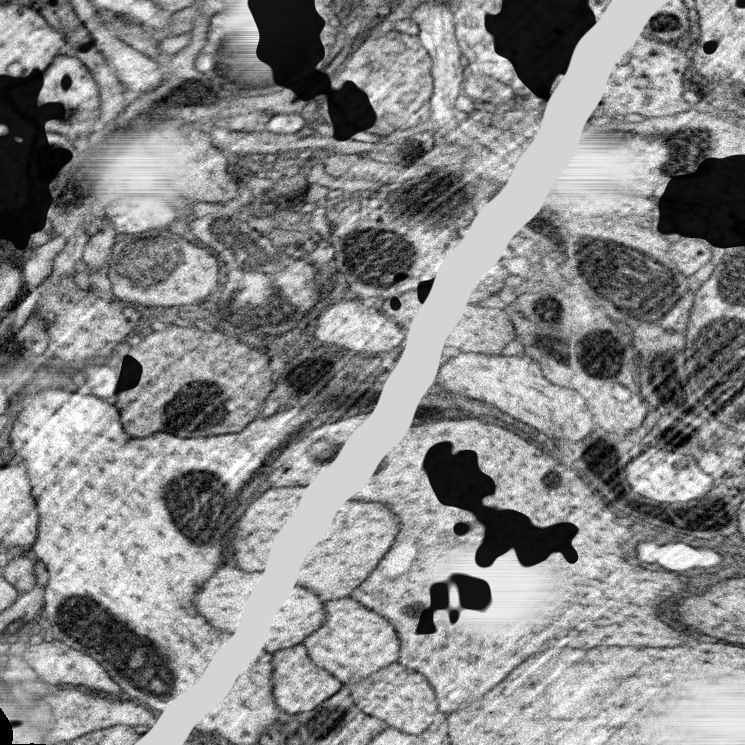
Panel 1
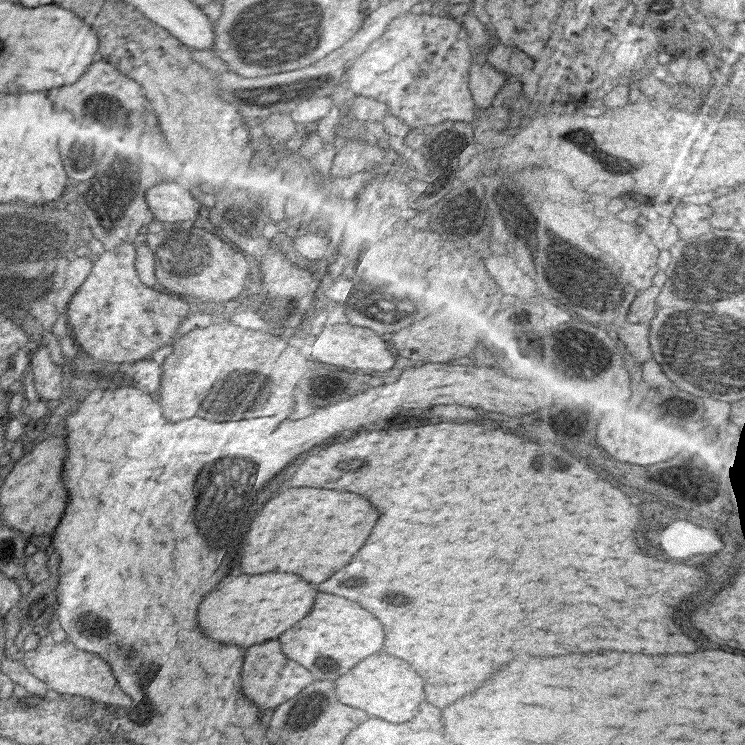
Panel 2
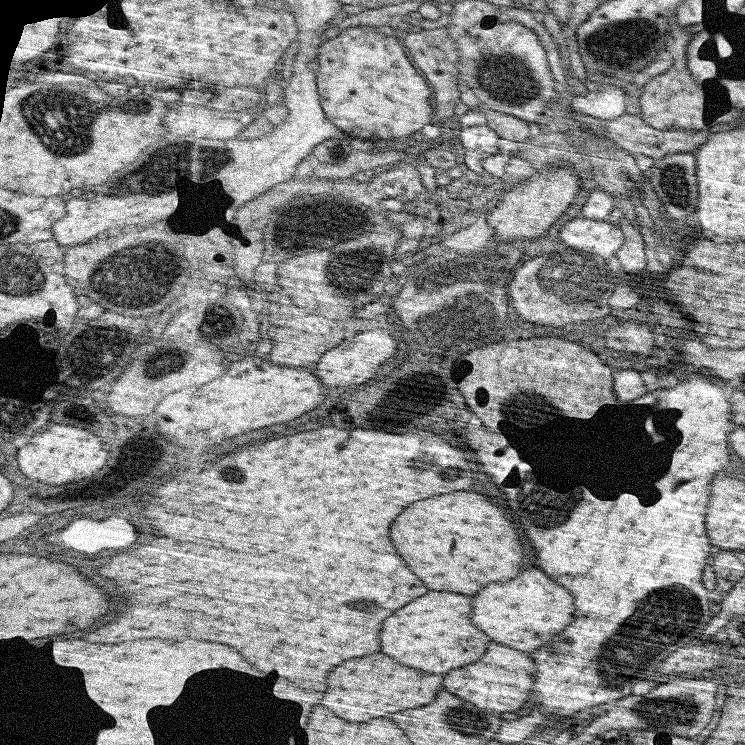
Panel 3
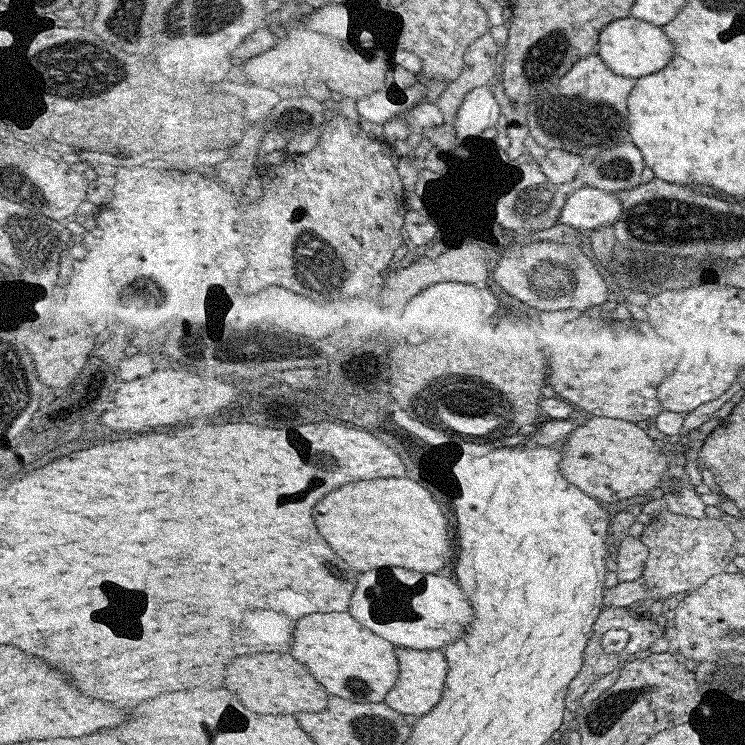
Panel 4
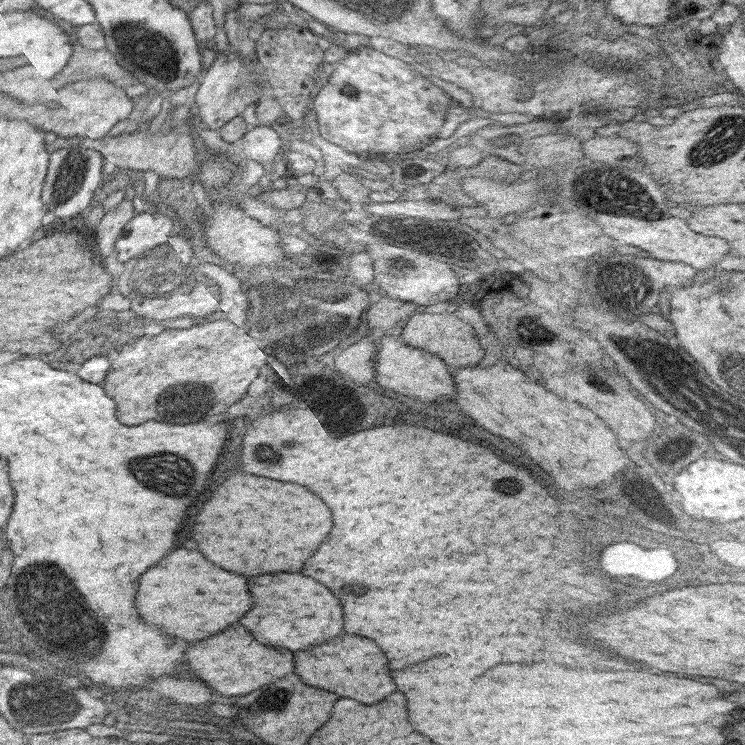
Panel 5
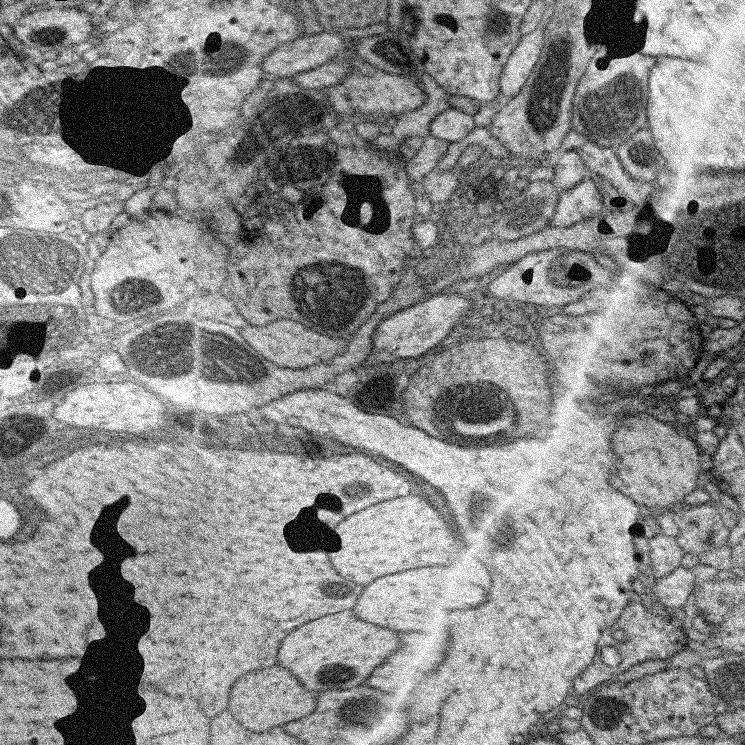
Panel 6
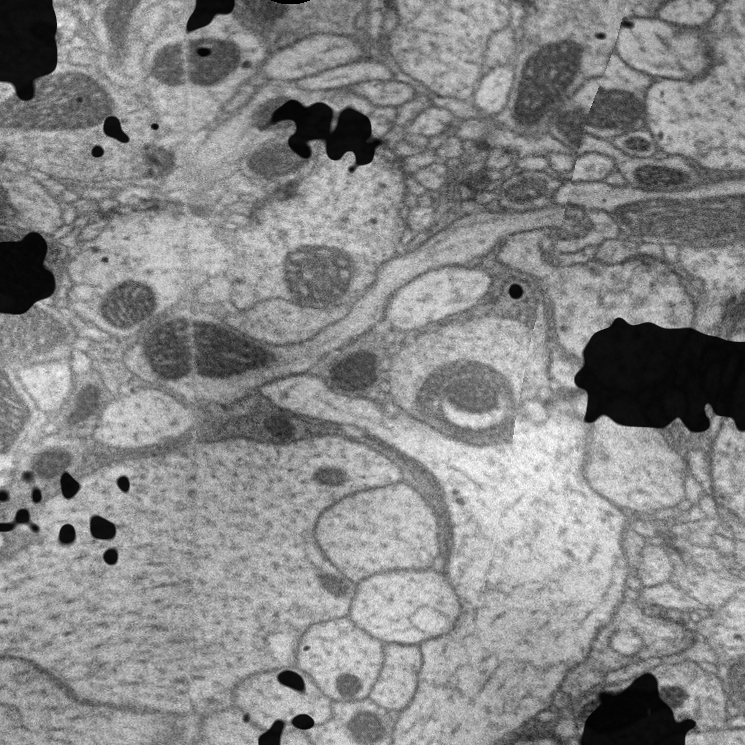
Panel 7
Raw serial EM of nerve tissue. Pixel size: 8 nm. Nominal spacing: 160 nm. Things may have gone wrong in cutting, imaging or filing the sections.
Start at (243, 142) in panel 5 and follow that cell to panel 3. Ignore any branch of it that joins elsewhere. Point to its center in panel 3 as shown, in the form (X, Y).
(481, 142)

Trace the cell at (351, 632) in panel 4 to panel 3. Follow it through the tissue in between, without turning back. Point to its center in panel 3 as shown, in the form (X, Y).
(438, 633)

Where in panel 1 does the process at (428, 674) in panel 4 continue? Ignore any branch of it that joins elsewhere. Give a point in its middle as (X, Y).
(295, 684)

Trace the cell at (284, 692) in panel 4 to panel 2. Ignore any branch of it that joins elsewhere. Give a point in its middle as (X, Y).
(384, 688)

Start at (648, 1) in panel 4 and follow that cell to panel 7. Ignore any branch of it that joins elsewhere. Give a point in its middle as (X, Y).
(696, 9)

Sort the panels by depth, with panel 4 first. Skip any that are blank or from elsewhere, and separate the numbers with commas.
4, 7, 6, 2, 1, 3, 5

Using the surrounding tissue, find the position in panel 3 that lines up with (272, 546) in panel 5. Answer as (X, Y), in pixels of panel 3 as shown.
(467, 564)

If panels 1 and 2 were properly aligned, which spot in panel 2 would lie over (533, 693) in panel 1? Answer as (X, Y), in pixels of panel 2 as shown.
(509, 691)

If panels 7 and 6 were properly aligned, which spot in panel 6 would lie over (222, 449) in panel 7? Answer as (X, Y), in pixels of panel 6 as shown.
(230, 454)

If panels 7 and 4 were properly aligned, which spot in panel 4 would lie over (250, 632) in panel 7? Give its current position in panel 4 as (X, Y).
(256, 616)

